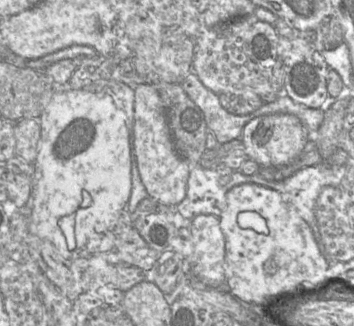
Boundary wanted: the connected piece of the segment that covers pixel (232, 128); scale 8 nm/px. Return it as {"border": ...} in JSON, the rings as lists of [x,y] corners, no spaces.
{"border":[[[190,72],[181,83],[190,99],[202,110],[205,122],[219,144],[240,139],[244,126],[254,118],[248,115],[234,115],[221,105],[218,95],[206,88],[194,72]]]}

